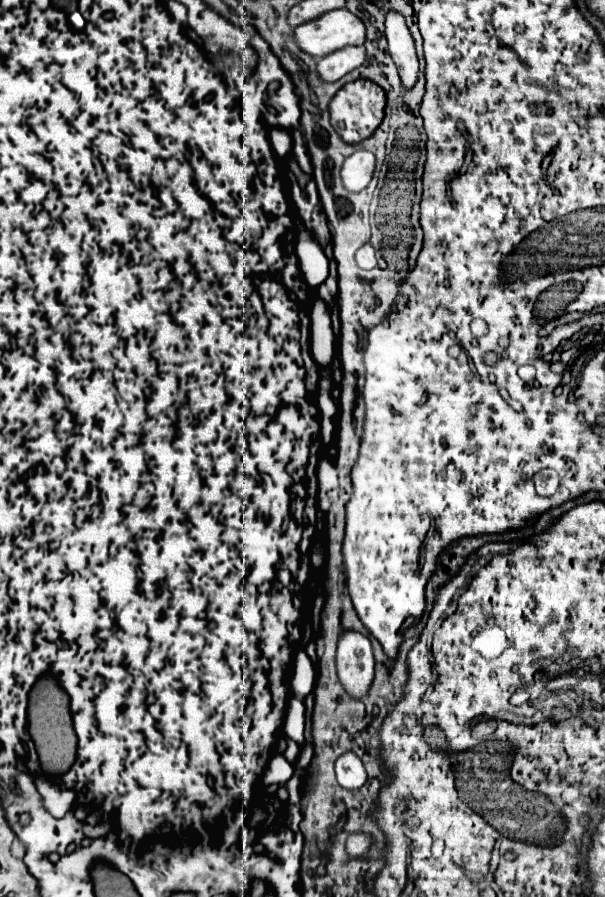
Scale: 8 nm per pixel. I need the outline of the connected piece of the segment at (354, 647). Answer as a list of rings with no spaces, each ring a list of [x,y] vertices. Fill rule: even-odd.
[[[344,632],[338,642],[336,666],[344,690],[352,698],[362,700],[374,680],[374,654],[370,640],[358,632]]]

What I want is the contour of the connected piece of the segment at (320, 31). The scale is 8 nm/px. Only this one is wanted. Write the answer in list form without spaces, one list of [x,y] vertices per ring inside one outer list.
[[[346,8],[326,12],[320,20],[294,28],[296,44],[302,52],[314,58],[328,56],[346,46],[362,46],[364,36],[364,24],[360,24],[360,20]]]

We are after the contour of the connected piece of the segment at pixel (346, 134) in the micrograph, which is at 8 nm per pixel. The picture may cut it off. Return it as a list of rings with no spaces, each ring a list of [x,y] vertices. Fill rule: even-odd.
[[[364,78],[348,82],[330,102],[330,124],[340,134],[340,138],[346,144],[358,144],[364,138],[372,136],[372,132],[380,126],[384,118],[384,106],[386,106],[386,94],[380,86],[374,82],[368,82]]]

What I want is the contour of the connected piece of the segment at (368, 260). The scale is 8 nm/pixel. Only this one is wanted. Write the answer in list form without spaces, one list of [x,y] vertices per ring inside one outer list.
[[[366,242],[364,246],[358,248],[358,252],[356,252],[356,262],[358,262],[358,266],[364,268],[364,270],[372,270],[372,268],[376,266],[376,254],[374,254],[374,248],[372,248],[370,242]]]

